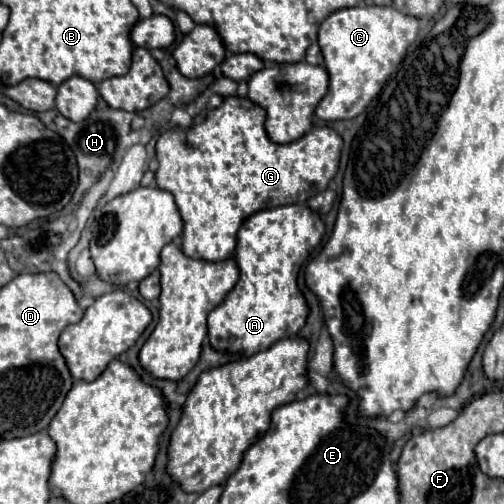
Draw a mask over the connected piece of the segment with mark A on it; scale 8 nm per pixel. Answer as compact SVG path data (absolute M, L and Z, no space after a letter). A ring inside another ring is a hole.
M282 205L254 213L244 221L236 241L240 279L226 299L208 315L212 349L250 357L280 339L292 339L304 327L308 305L298 289L298 271L320 245L324 221L306 205Z

